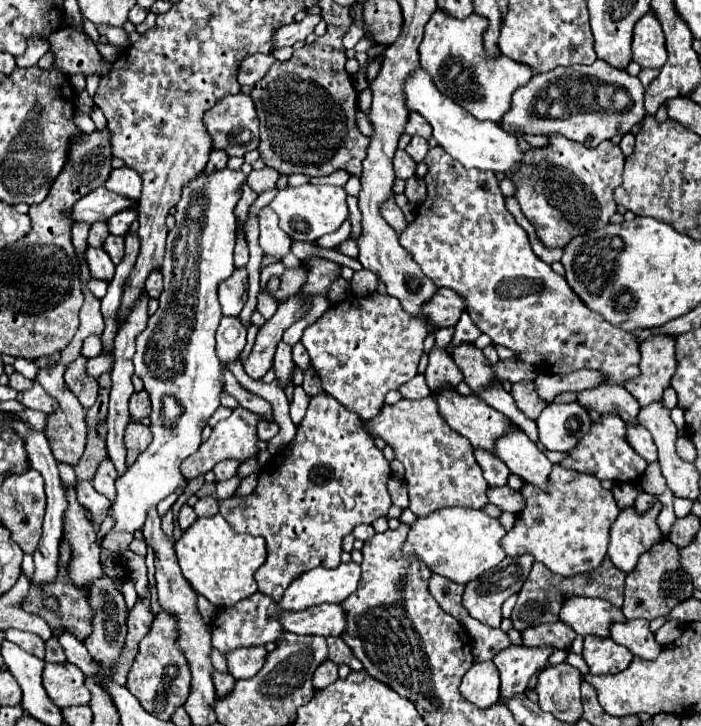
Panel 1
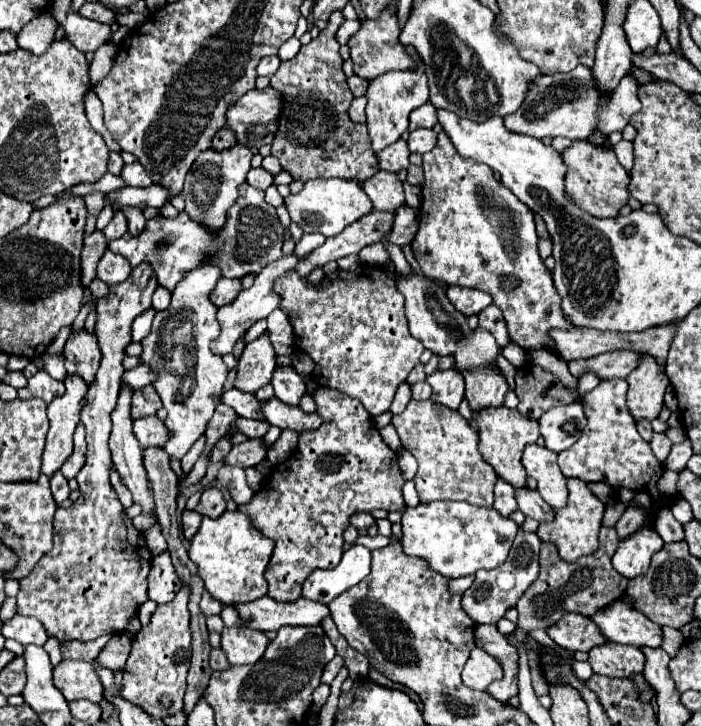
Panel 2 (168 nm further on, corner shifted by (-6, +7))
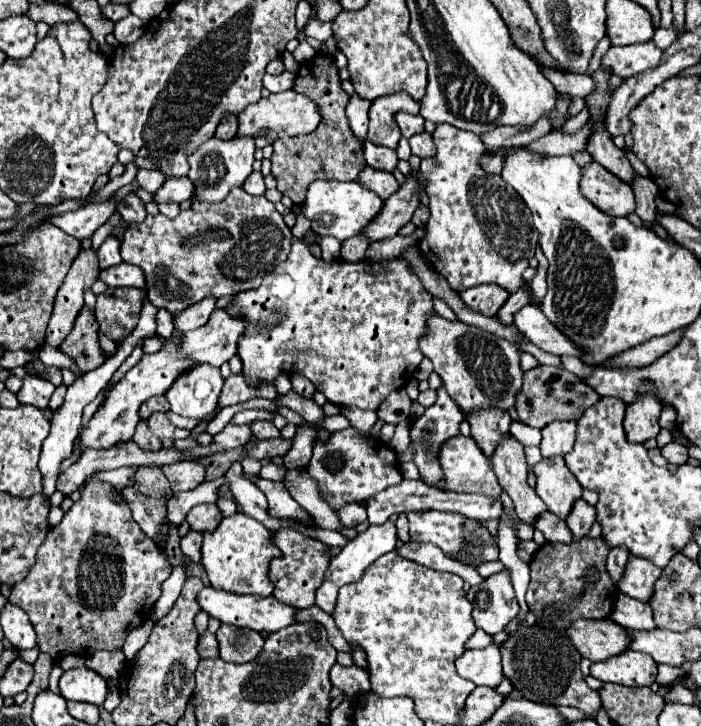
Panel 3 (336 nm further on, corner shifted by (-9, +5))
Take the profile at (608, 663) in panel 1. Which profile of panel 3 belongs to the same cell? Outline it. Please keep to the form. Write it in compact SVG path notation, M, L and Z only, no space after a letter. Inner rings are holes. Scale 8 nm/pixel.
M623 651L623 655L615 655L607 661L591 663L591 675L599 681L619 683L627 687L651 685L657 677L657 663L651 655L639 651Z

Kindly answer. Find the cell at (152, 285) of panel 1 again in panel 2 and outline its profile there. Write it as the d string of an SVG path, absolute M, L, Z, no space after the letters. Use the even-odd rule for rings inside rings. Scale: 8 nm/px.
M158 287L158 291L154 293L154 303L152 303L154 311L164 311L168 309L168 305L170 305L170 291L164 287Z

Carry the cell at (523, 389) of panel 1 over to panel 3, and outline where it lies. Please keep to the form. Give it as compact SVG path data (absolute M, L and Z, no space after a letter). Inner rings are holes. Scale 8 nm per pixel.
M537 365L535 369L523 373L523 391L519 391L515 399L515 409L523 423L543 429L547 423L557 419L579 419L585 409L595 405L597 401L597 391L593 387L587 387L587 383L583 383L575 373L559 367Z

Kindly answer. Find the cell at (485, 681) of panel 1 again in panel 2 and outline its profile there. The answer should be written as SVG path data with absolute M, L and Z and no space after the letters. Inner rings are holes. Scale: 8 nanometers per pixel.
M474 649L462 669L462 683L472 689L486 691L488 685L492 681L500 679L502 675L504 675L504 671L502 671L502 665L498 663L498 659L488 655L484 649Z

